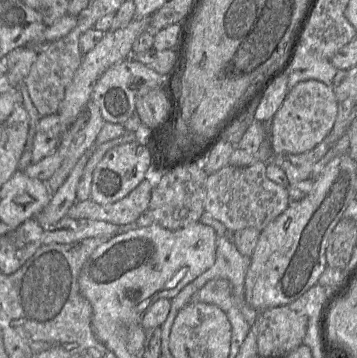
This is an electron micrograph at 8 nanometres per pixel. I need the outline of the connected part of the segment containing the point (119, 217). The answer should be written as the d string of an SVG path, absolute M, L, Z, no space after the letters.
M151 170L149 176L124 198L106 205L98 204L91 198L76 201L67 216L75 219L105 221L118 226L135 226L136 220L149 205L154 185L155 176Z

